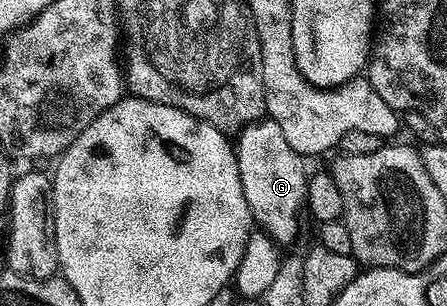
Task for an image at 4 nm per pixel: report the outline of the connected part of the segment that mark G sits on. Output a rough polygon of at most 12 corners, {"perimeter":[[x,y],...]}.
{"perimeter":[[280,124],[236,140],[253,221],[294,242],[308,169]]}

